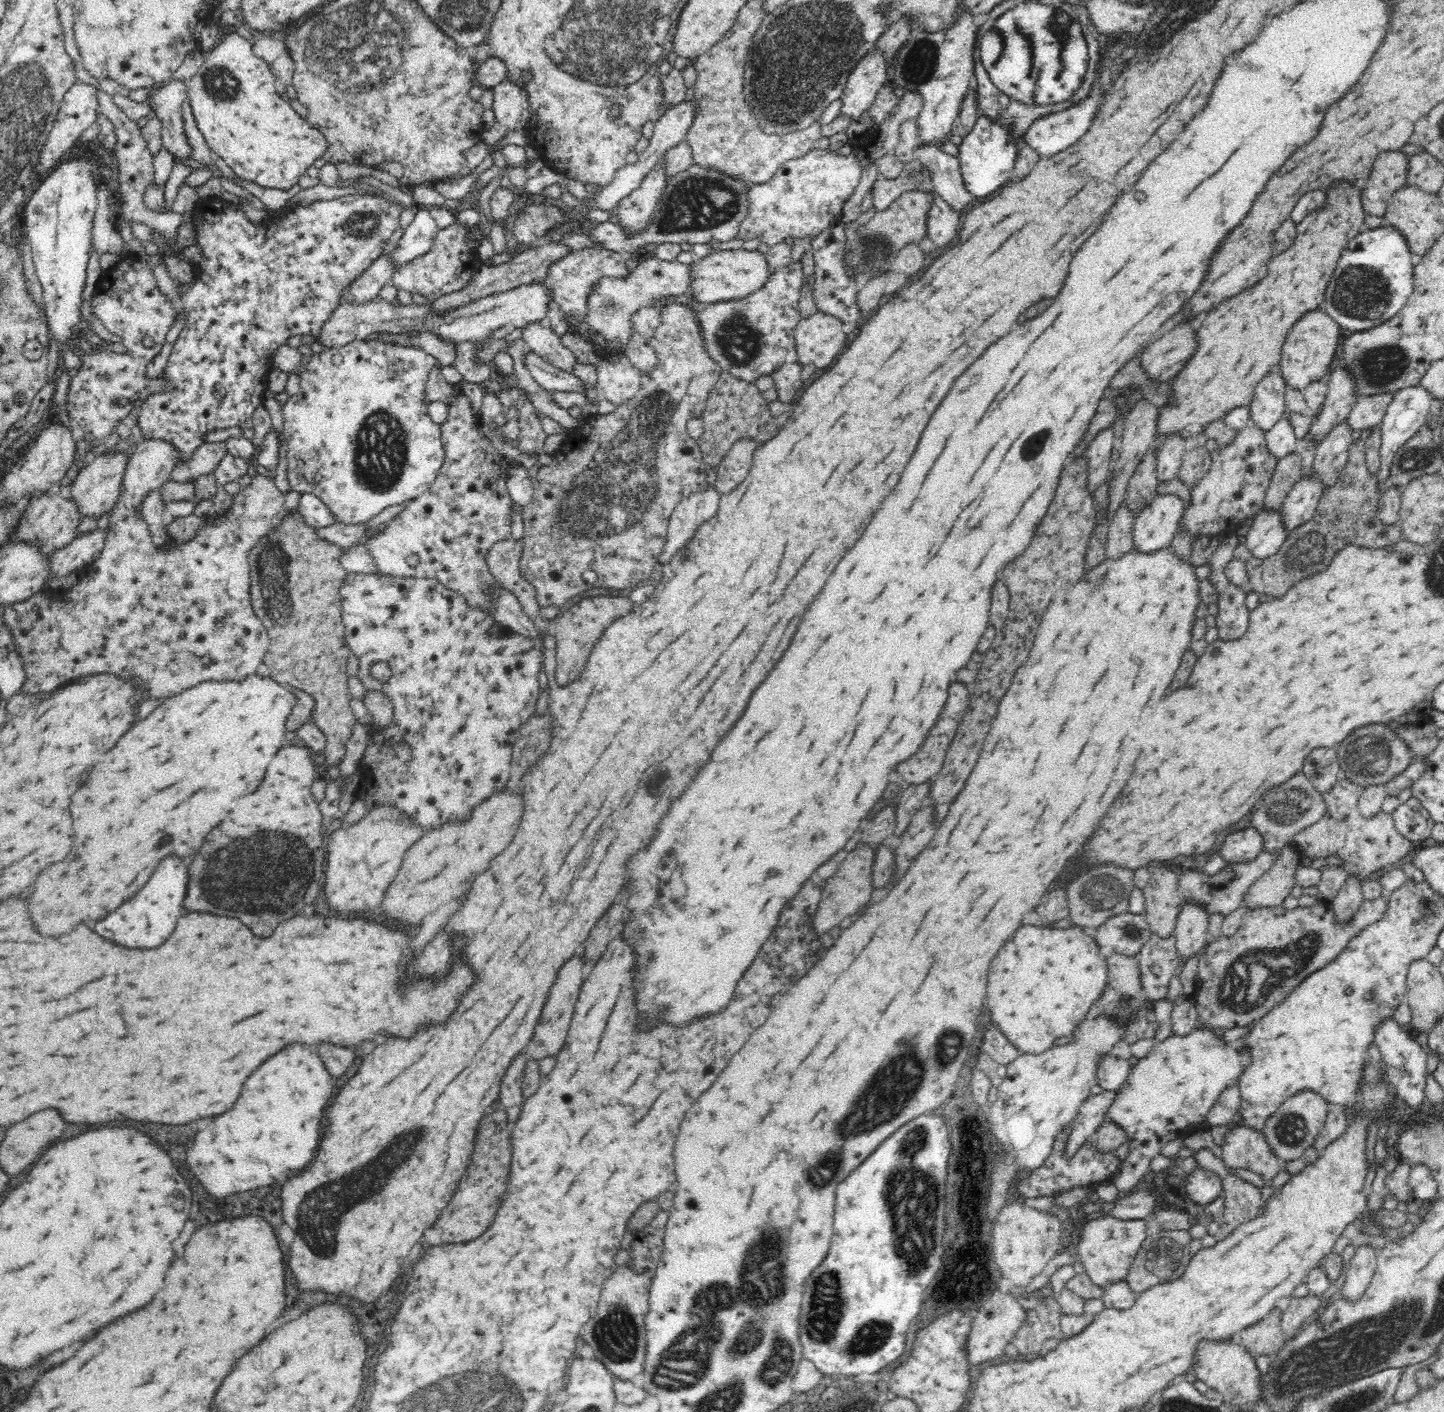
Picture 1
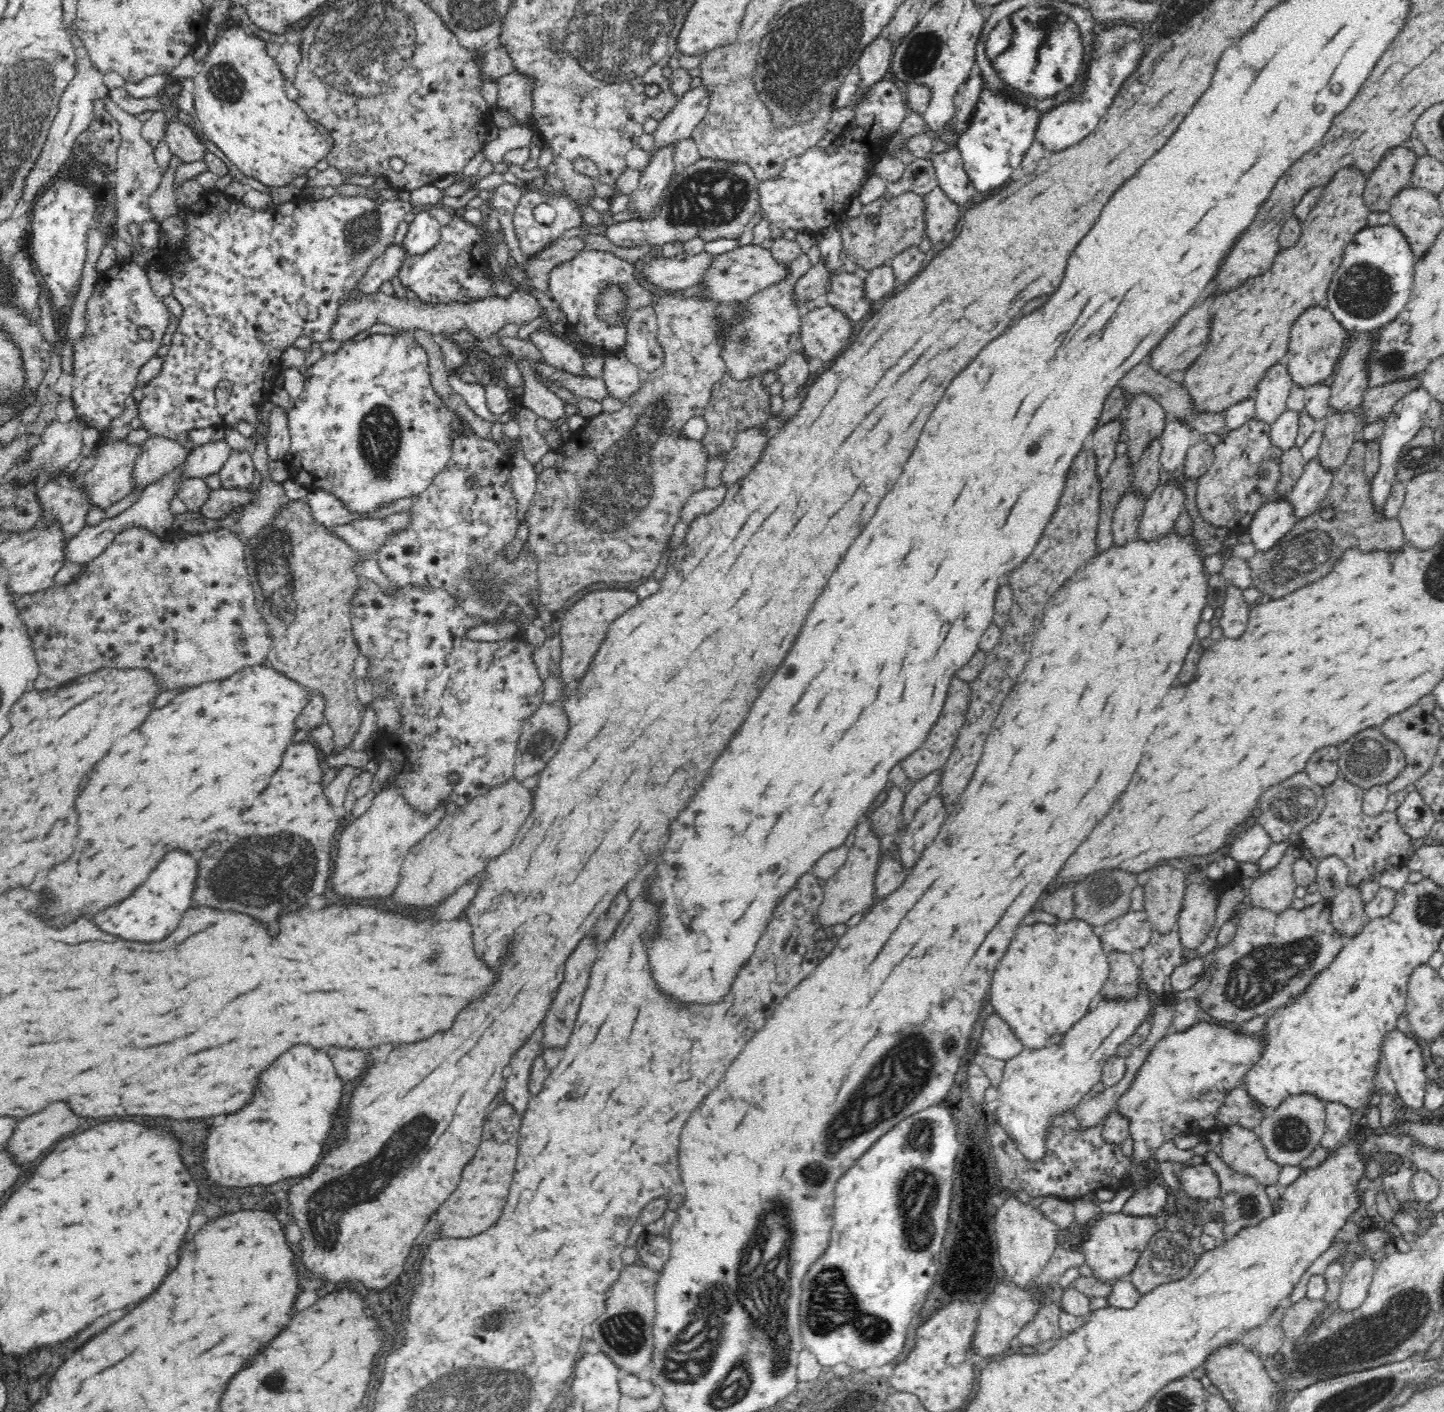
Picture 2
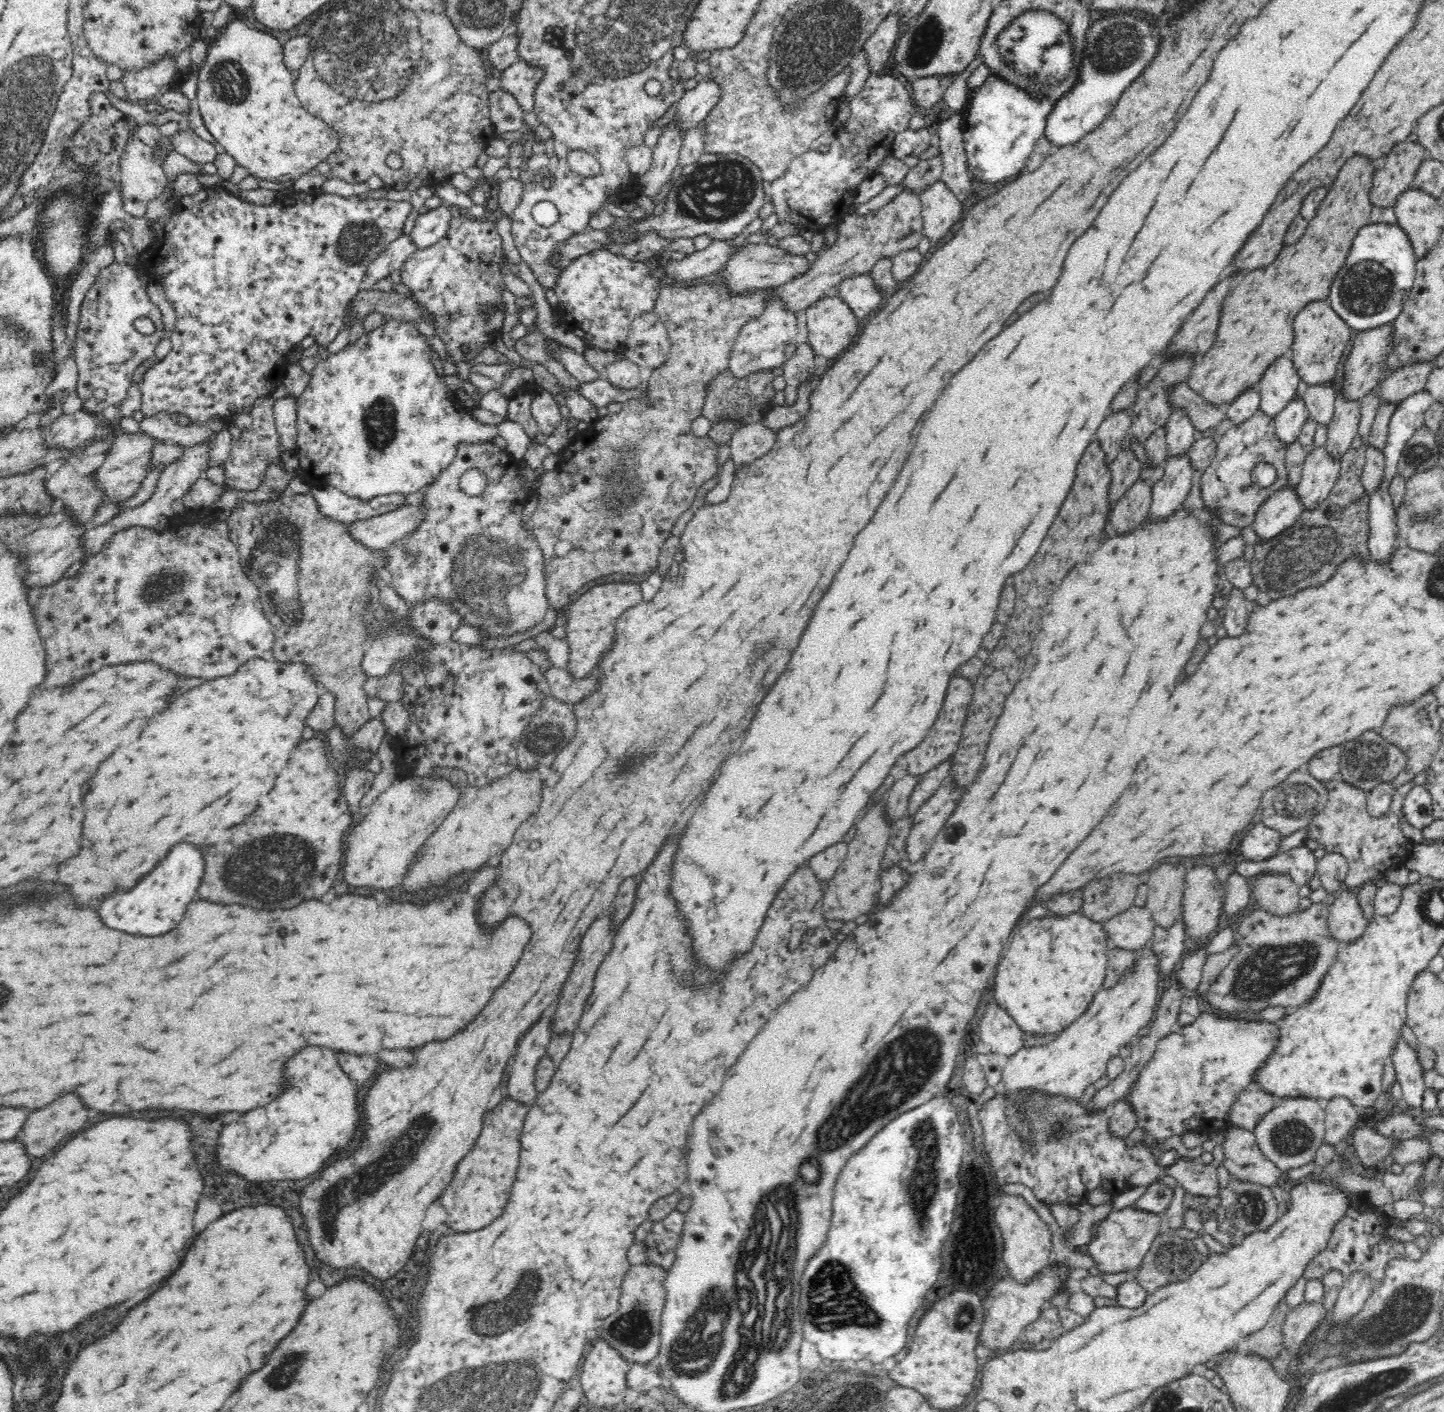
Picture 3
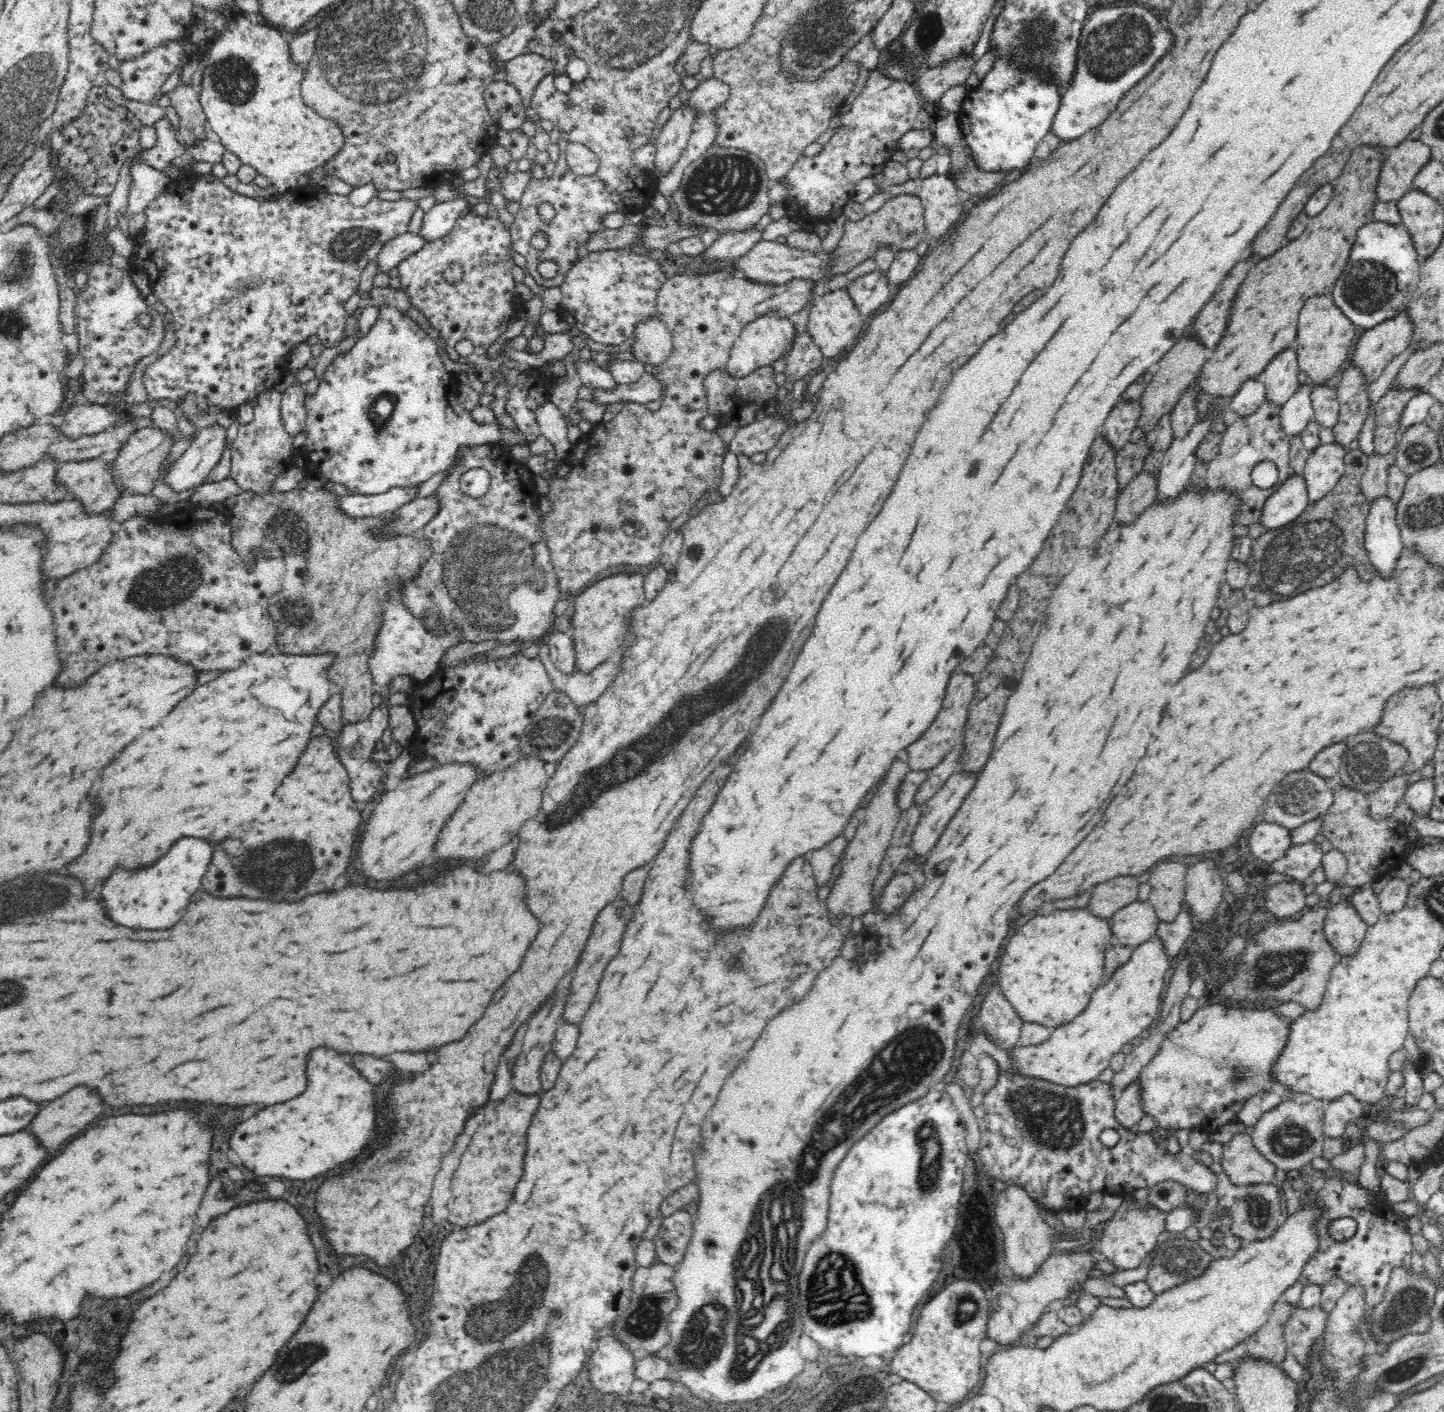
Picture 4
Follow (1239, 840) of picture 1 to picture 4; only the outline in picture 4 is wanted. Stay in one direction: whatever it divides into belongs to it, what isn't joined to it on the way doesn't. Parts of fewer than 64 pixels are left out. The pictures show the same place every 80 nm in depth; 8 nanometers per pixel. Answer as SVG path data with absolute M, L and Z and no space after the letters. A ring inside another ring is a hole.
M1262 821L1250 832L1244 845L1250 849L1250 856L1267 864L1278 860L1291 848L1291 832L1278 824Z

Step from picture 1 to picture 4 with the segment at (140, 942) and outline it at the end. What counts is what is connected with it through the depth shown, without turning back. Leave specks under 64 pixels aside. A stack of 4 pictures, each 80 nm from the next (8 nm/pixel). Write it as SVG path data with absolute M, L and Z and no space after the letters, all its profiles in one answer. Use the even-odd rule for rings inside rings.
M182 838L154 866L138 872L116 870L104 884L102 896L106 914L120 926L158 930L174 926L186 912L186 906L202 886L202 876L212 858L212 846L200 838Z

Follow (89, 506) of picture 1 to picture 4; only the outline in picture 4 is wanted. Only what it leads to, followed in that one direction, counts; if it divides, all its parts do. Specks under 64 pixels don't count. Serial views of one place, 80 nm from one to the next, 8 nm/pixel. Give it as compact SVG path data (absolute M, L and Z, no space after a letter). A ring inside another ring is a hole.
M142 428L135 430L128 436L128 440L118 448L116 458L108 463L108 471L112 475L114 485L118 487L118 493L122 495L148 495L154 488L154 484L163 477L164 471L160 471L160 464L168 458L170 447L173 444L172 437L154 428Z

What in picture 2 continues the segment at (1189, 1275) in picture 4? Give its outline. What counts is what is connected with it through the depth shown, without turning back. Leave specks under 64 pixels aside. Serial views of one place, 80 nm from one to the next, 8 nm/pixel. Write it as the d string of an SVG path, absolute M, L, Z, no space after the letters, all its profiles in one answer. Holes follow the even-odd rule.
M1162 1232L1154 1233L1142 1251L1130 1272L1130 1282L1141 1294L1160 1284L1181 1280L1197 1262L1190 1246L1179 1246Z

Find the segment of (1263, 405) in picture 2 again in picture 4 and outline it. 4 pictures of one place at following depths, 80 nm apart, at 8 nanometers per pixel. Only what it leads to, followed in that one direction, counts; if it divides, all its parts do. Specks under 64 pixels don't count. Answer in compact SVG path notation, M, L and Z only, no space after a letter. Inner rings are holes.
M1293 347L1278 354L1263 373L1258 376L1264 383L1264 400L1268 405L1280 408L1299 387L1298 384L1298 362Z

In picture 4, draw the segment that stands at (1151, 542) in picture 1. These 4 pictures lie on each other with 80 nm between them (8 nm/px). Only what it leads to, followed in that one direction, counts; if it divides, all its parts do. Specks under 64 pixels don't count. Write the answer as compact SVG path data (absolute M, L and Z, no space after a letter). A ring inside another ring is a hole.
M1211 420L1197 422L1187 437L1171 442L1170 448L1164 453L1156 482L1158 502L1172 502L1172 498L1180 496L1190 484L1190 476L1197 462L1195 450L1212 425Z

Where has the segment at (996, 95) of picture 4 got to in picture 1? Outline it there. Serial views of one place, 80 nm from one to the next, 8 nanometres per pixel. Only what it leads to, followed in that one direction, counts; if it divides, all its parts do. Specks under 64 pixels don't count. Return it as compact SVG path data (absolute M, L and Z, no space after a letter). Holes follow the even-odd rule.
M979 115L973 129L959 145L958 156L964 186L973 198L984 198L994 190L998 190L1006 180L1011 180L1012 168L1016 162L1015 156L1021 145L1023 136L1014 138L1002 125L996 124L984 115ZM1016 139L1020 139L1020 144L1016 145Z

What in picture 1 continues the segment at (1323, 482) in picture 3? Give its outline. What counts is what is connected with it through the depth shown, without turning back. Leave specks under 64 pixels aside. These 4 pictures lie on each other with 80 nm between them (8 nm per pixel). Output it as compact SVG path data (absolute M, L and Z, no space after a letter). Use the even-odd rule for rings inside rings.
M1311 475L1294 484L1278 510L1286 536L1314 516L1322 496L1322 483Z

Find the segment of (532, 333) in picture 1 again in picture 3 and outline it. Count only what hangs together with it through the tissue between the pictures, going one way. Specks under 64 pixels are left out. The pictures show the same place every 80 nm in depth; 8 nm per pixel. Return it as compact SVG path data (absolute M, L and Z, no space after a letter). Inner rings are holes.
M543 337L549 358L561 364L579 382L590 382L603 378L590 364L586 363L583 354L577 354L572 348L562 346L554 340Z

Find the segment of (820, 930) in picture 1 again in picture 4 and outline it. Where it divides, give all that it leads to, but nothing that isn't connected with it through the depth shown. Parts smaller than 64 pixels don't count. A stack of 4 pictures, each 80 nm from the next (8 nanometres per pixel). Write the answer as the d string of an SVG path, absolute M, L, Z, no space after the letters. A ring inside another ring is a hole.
M894 762L884 778L884 784L876 790L874 798L868 802L868 806L864 808L864 818L860 820L856 835L845 848L844 856L839 860L840 874L830 888L830 894L824 901L825 908L828 910L832 918L848 916L862 916L866 912L870 912L872 904L874 904L874 896L872 890L875 886L876 876L880 870L880 862L885 857L885 852L891 843L896 820L901 813L900 807L896 805L897 791L900 783L904 781L906 774L911 772L911 768L904 762Z

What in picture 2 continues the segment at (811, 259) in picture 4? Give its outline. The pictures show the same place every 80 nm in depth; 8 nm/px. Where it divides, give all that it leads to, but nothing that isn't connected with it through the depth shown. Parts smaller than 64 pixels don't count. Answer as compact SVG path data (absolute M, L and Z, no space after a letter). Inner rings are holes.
M750 244L712 256L710 266L697 281L700 285L704 285L703 294L708 300L722 304L731 302L744 304L763 288L776 285L784 276L788 276L787 266L778 263L770 254L770 250Z

